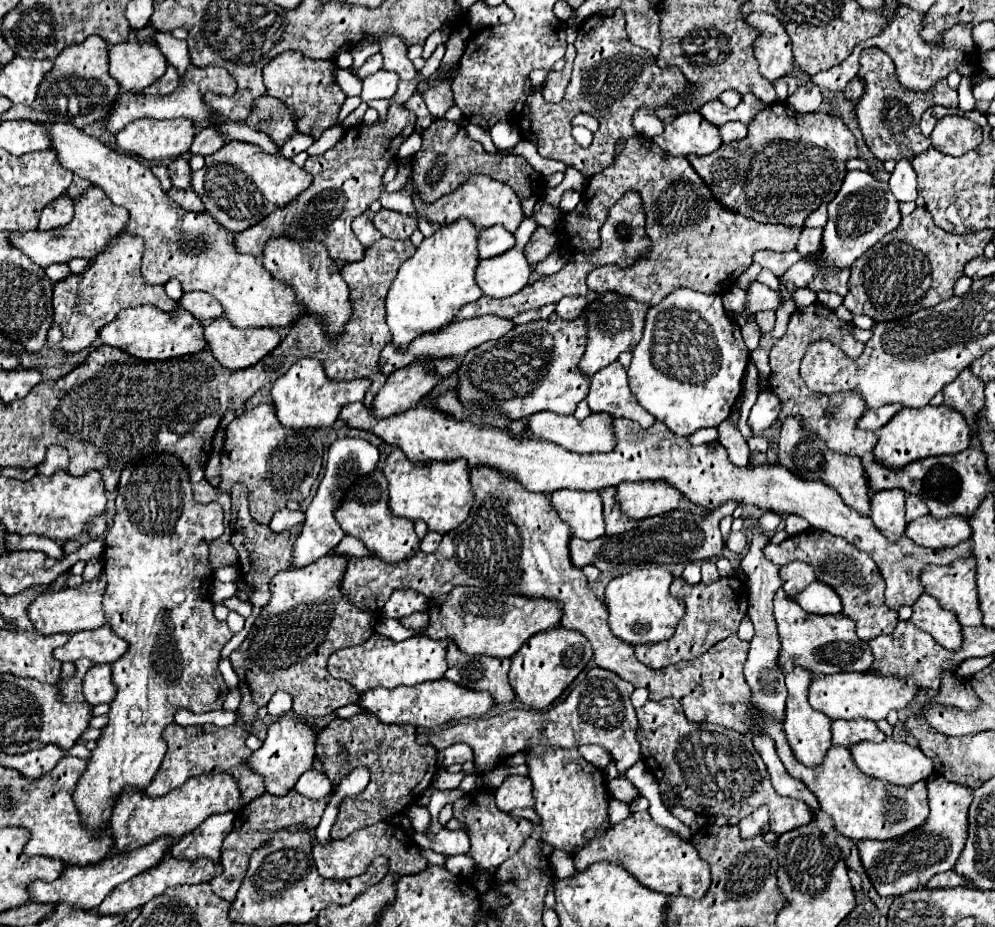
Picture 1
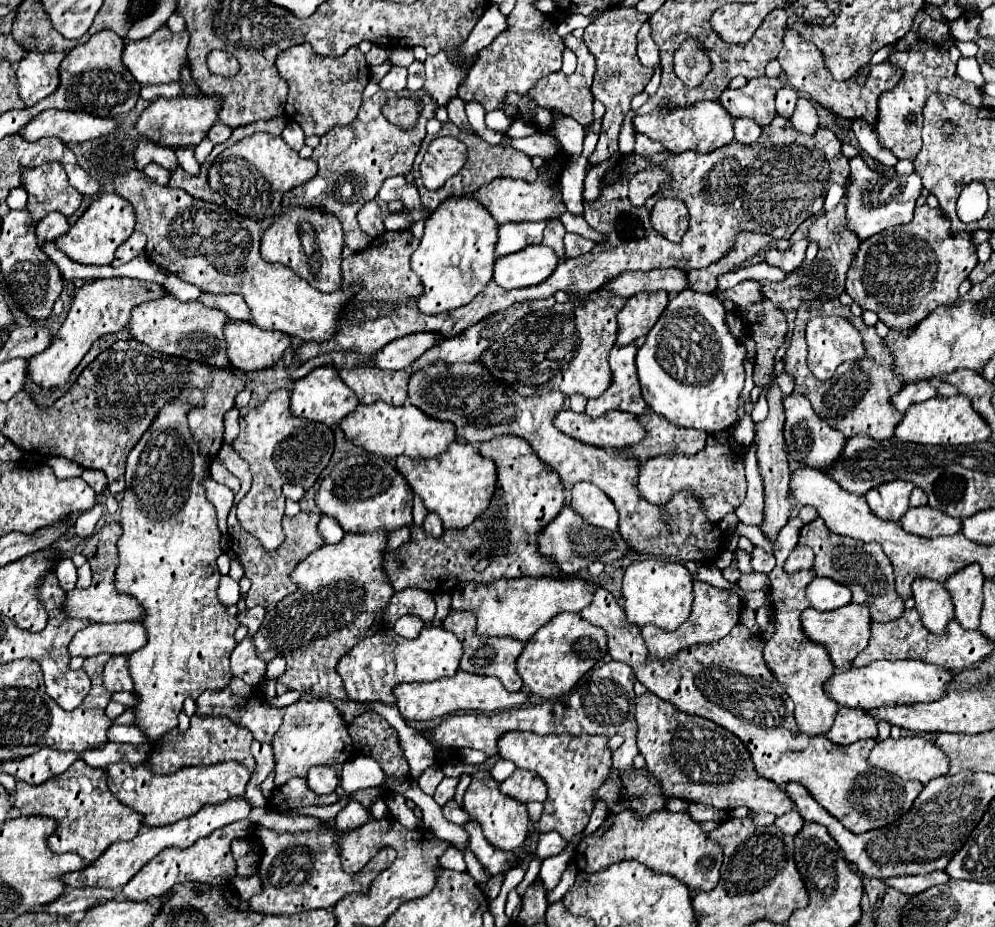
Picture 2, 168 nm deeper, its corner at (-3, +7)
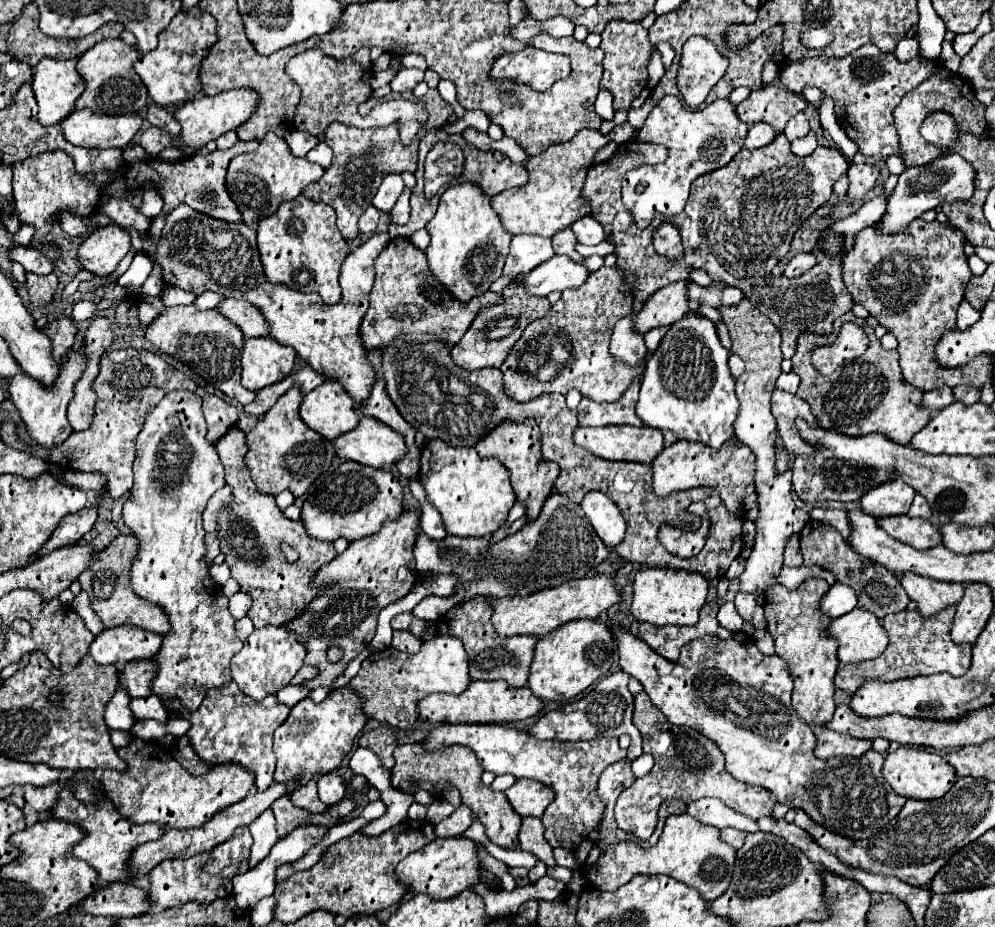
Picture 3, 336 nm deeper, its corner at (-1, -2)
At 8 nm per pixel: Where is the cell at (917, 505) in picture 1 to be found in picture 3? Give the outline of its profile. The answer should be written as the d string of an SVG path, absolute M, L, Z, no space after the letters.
M915 494L915 500L913 500L907 516L911 516L911 518L925 518L925 520L931 518L931 510L929 510L929 504L927 504L925 496Z

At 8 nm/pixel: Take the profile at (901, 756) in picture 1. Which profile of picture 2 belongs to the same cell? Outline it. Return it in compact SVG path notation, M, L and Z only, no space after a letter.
M911 735L911 737L899 737L899 739L893 739L893 737L887 737L887 739L879 739L877 745L871 749L871 755L869 755L869 763L873 767L879 767L879 769L885 769L893 775L899 775L901 779L909 781L909 779L917 779L921 781L923 785L933 779L933 777L939 777L939 775L945 775L947 769L949 769L949 757L937 749L931 741L919 737L919 735Z

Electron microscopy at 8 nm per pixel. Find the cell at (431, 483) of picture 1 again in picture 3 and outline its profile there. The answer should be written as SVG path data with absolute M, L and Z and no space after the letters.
M431 440L421 450L419 474L427 500L441 512L447 532L455 536L491 536L505 524L517 500L505 466L497 458L481 458L475 448L455 448L447 442Z

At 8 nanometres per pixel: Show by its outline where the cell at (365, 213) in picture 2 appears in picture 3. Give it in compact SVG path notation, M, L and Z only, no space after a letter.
M369 206L363 216L359 218L359 230L361 232L373 232L373 228L377 226L379 222L379 210L375 206Z

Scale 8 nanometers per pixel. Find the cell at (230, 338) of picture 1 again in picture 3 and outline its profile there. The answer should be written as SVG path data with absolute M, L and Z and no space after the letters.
M245 338L241 356L241 384L253 392L271 386L291 374L295 366L295 352L273 338Z

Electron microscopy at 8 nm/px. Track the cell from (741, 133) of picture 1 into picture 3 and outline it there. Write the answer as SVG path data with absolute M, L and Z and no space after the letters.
M765 122L753 124L747 138L745 138L745 148L767 146L769 142L773 142L773 138L777 138L777 134L779 134L779 130L773 130L773 126L769 126Z

